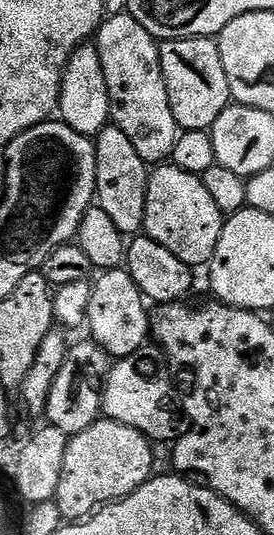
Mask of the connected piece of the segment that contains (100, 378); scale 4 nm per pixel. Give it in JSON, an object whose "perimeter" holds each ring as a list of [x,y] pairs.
{"perimeter":[[[85,340],[71,345],[68,356],[64,360],[64,368],[60,368],[60,376],[56,376],[56,384],[52,384],[52,396],[48,396],[48,408],[44,418],[49,425],[60,428],[68,436],[84,432],[93,422],[99,421],[102,414],[102,388],[110,375],[112,359],[106,351],[101,350],[92,340]]]}

